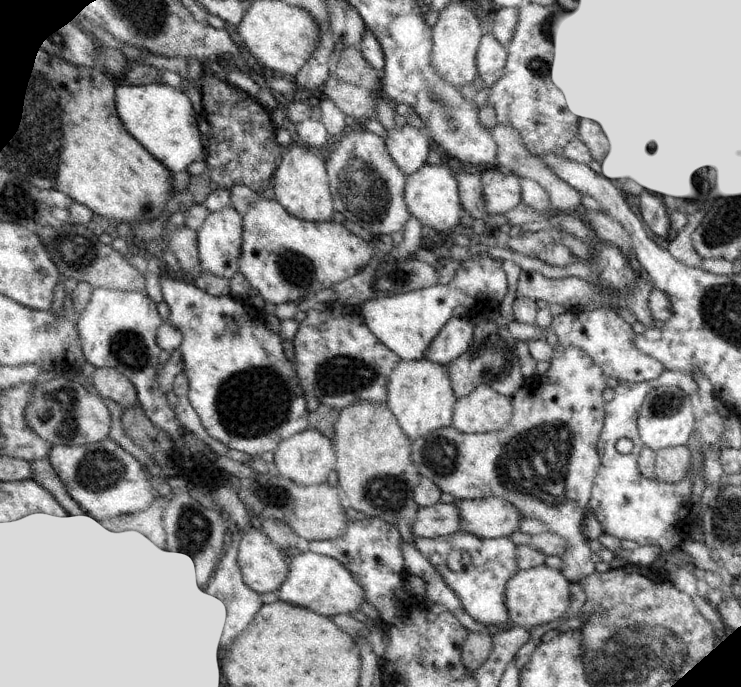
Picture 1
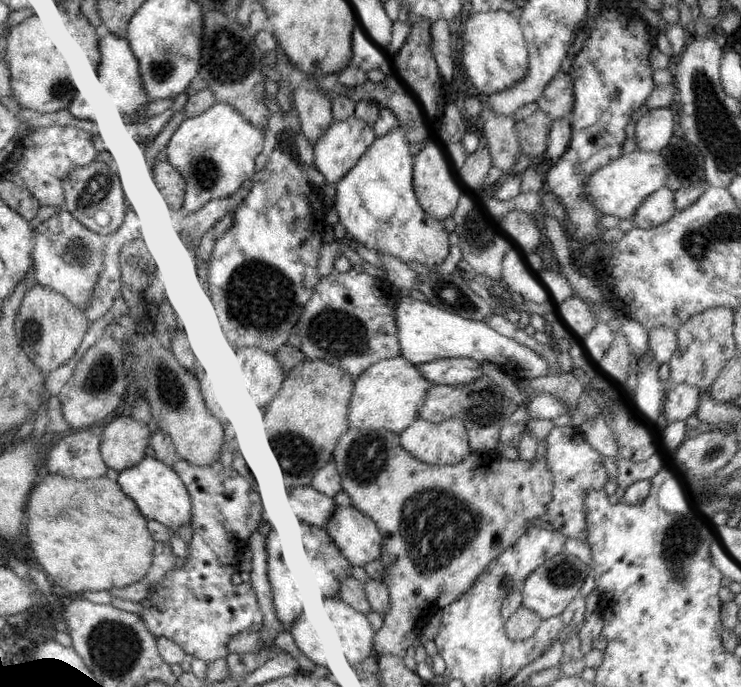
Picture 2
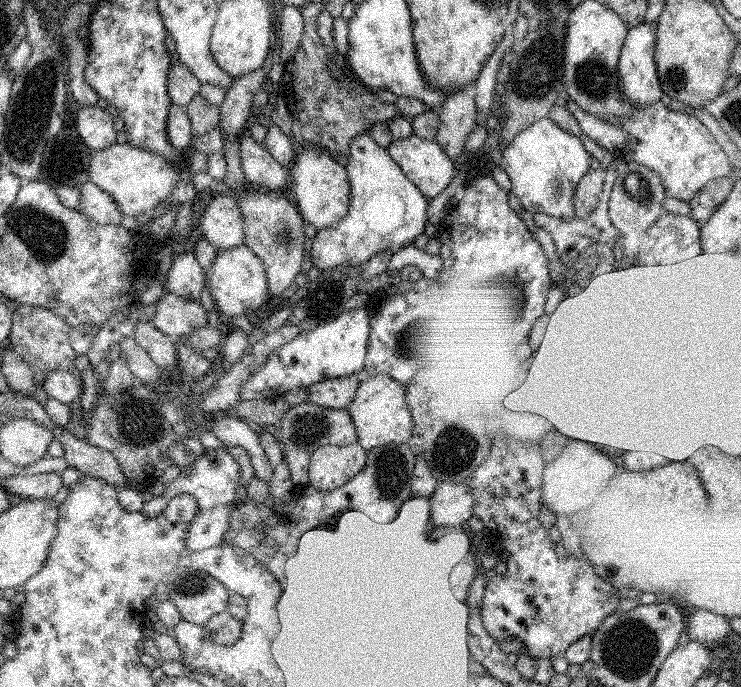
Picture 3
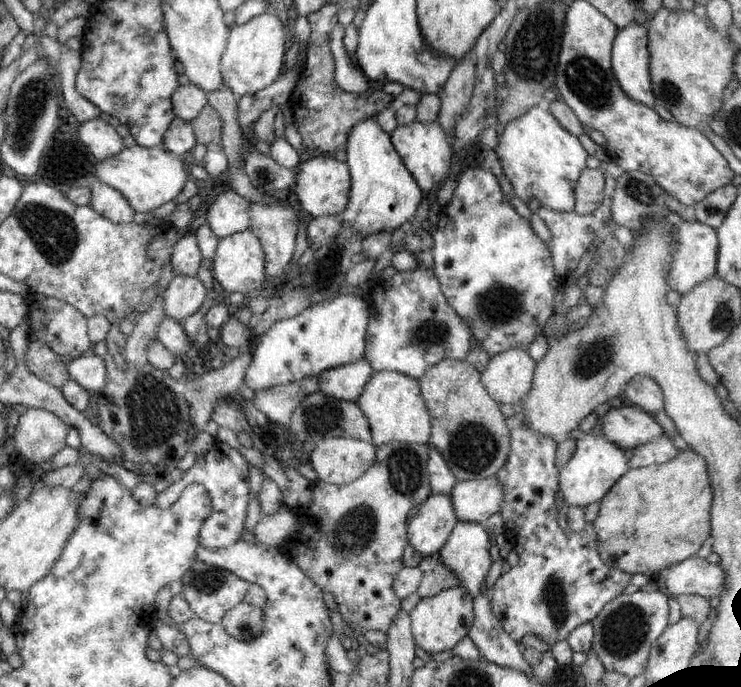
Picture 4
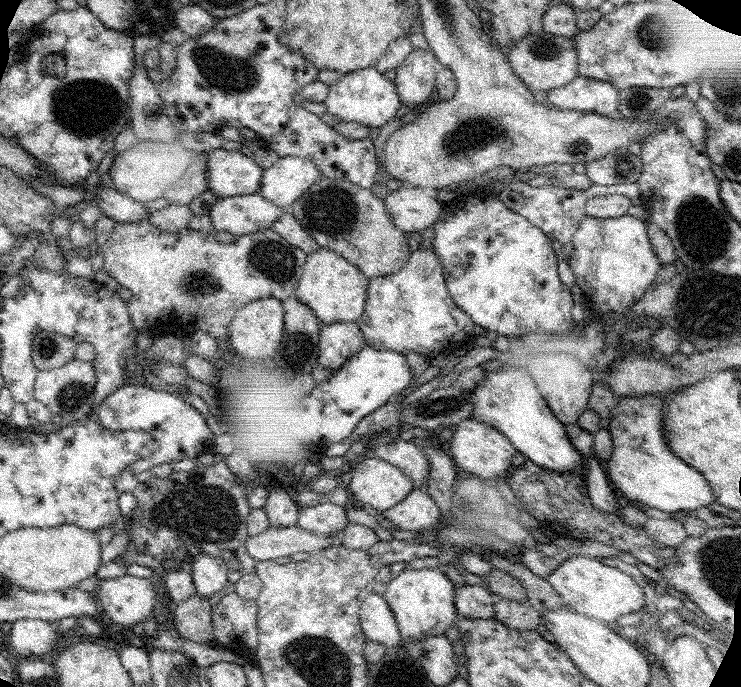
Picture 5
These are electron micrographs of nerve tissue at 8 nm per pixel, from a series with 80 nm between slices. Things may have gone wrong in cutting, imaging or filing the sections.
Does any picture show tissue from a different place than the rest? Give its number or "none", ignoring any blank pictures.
none

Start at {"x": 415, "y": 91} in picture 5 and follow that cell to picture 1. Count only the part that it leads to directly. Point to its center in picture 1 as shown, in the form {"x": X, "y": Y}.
{"x": 266, "y": 566}

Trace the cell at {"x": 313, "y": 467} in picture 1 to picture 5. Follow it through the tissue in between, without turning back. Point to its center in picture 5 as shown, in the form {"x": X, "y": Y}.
{"x": 410, "y": 212}

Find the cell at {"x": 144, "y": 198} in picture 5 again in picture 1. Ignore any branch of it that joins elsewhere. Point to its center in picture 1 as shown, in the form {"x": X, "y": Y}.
{"x": 536, "y": 595}

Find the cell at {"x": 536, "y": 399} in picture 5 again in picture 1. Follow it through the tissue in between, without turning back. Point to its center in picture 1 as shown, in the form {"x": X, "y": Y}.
{"x": 286, "y": 259}

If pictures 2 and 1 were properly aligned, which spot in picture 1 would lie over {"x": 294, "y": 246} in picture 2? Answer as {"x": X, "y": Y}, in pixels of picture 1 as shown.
{"x": 243, "y": 342}

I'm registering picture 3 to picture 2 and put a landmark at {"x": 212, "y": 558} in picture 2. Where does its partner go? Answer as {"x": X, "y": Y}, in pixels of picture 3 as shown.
{"x": 522, "y": 555}

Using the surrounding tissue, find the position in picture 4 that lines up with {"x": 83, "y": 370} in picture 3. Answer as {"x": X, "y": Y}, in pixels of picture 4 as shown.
{"x": 96, "y": 356}

